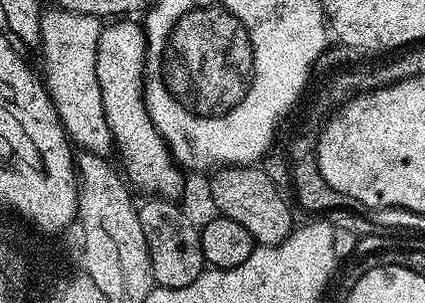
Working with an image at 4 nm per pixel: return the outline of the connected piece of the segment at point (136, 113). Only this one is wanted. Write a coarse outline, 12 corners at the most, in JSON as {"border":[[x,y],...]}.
{"border":[[147,35],[97,43],[105,123],[126,180],[179,199],[185,173],[143,97]]}

